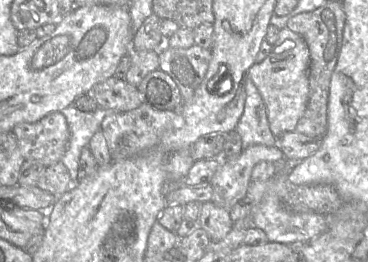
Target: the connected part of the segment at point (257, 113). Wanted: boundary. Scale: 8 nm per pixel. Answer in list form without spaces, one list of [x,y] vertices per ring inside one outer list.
[[[251,77],[246,79],[244,112],[236,131],[241,136],[244,148],[253,145],[275,146],[278,138],[271,132],[266,105]]]

